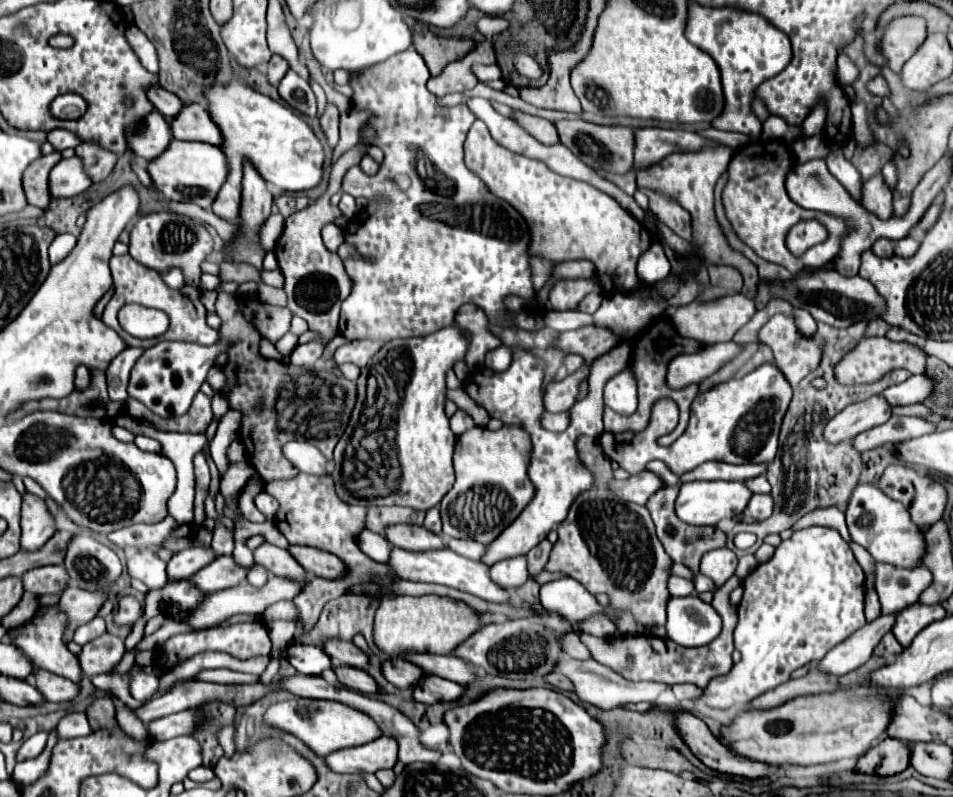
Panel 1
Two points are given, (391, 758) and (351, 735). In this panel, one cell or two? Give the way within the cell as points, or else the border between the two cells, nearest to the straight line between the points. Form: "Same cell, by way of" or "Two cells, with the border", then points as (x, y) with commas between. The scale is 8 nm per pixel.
Two cells, with the border (324, 758), (328, 754), (340, 751), (341, 749), (366, 745), (382, 737), (384, 734)

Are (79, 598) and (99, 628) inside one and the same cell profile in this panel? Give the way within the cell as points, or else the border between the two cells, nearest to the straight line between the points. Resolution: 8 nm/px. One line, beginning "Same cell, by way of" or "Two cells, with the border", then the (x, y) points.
Two cells, with the border (73, 640), (75, 631), (81, 625), (86, 625), (89, 621), (92, 621), (96, 616), (98, 616)

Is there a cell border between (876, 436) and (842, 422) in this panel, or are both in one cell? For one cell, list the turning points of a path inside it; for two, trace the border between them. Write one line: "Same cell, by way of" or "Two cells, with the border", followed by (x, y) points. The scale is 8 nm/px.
Two cells, with the border (852, 440), (855, 440), (859, 433), (886, 423), (892, 417), (892, 414)

